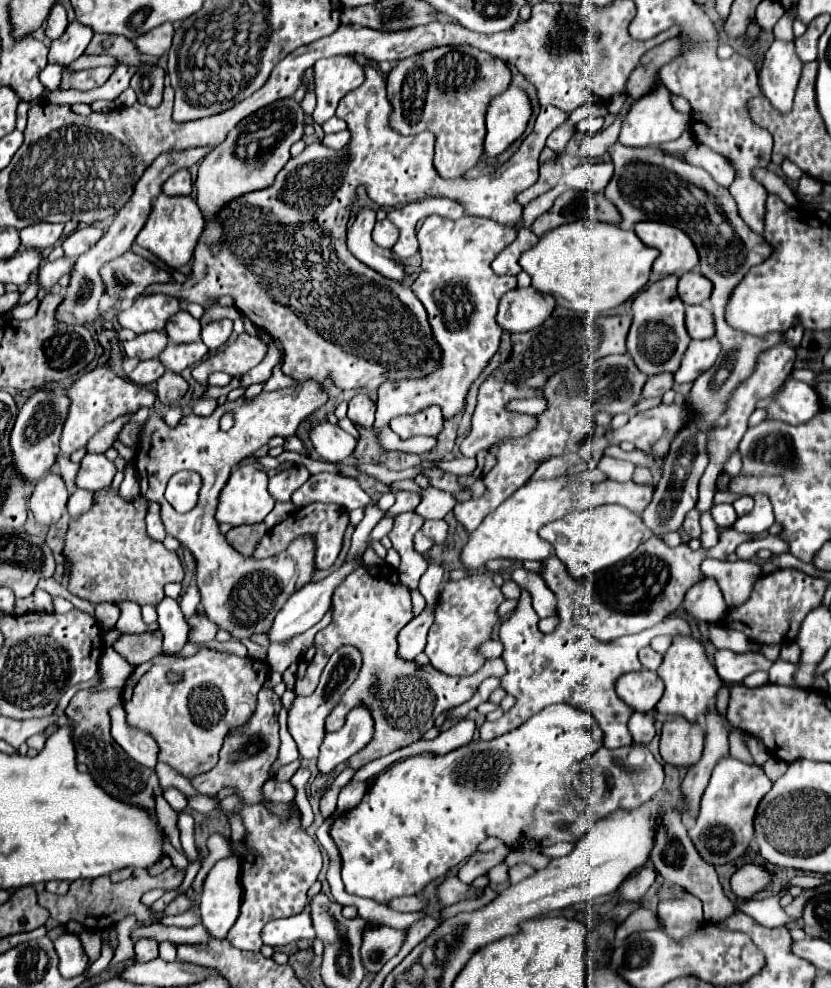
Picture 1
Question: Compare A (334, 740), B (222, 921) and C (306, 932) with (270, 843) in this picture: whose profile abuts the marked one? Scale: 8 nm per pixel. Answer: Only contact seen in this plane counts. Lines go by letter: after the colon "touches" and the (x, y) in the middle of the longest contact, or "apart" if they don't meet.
A: apart
B: touches (241, 897)
C: touches (278, 918)

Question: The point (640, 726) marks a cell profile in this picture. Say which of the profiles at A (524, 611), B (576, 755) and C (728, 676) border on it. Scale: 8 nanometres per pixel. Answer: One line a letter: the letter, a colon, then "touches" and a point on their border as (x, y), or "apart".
A: touches (628, 727)
B: apart
C: apart

